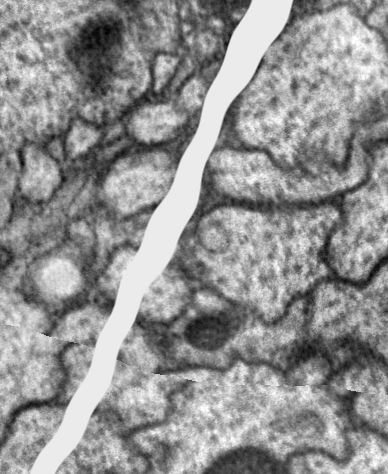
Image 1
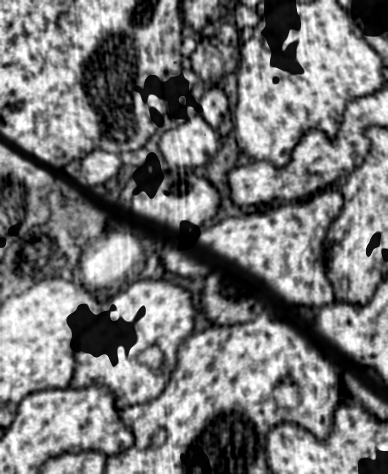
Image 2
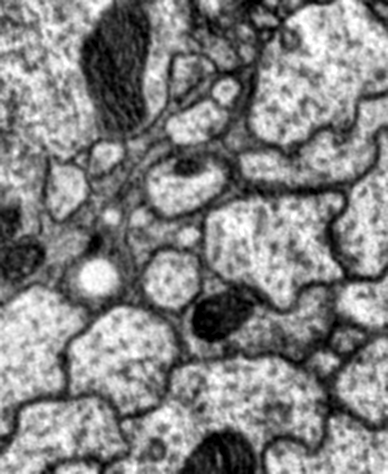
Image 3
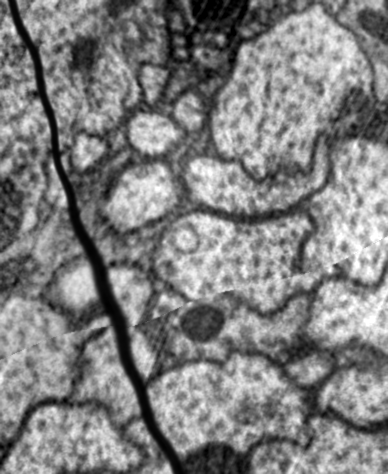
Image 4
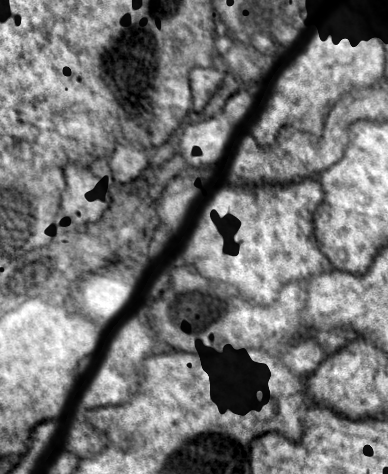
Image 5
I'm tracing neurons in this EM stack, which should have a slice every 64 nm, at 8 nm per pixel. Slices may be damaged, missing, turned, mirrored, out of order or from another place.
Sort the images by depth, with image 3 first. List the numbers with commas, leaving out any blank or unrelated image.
3, 2, 5, 1, 4

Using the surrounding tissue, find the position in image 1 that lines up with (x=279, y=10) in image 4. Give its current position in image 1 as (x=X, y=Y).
(x=304, y=11)

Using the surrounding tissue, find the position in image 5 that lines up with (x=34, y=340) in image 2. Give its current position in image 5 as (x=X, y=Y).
(x=35, y=359)

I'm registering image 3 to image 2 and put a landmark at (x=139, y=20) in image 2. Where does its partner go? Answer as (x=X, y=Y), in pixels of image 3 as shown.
(x=147, y=0)

